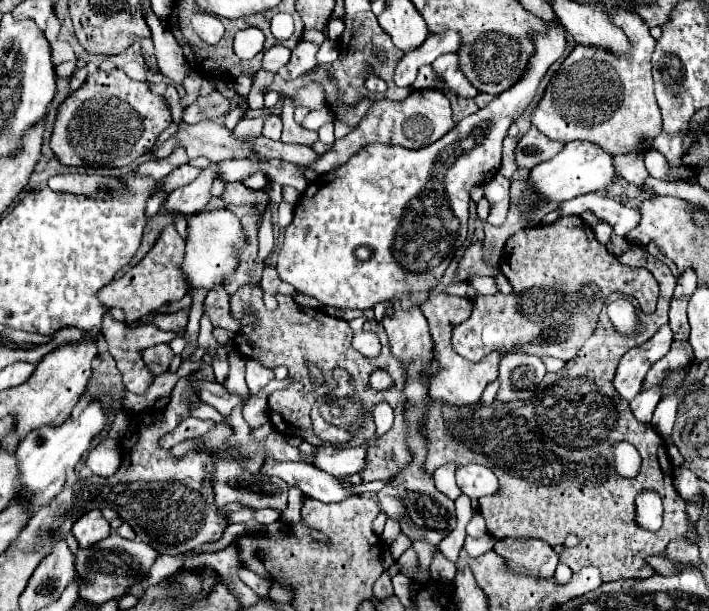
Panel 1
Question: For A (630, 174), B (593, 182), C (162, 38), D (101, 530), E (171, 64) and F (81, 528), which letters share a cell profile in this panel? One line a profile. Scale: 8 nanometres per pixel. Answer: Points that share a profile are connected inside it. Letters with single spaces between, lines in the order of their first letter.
A
B
C E
D F

